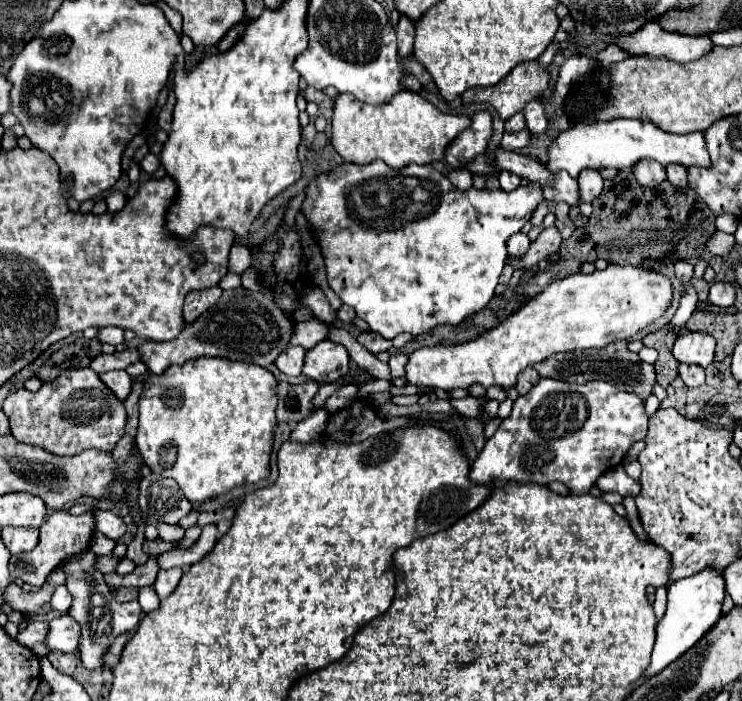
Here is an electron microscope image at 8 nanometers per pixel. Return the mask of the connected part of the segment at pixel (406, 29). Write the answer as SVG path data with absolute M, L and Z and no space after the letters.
M400 18L398 28L396 28L396 36L398 36L398 56L406 58L412 54L412 44L414 44L414 24L406 18Z

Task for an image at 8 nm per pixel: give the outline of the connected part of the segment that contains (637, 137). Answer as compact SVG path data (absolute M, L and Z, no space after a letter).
M610 120L610 122L594 122L594 124L576 124L570 130L562 132L548 148L548 170L570 170L572 178L578 178L580 170L584 168L630 168L638 160L652 158L662 166L668 164L682 164L682 166L702 166L710 168L710 154L706 148L704 132L690 132L690 134L670 134L654 126L650 120Z

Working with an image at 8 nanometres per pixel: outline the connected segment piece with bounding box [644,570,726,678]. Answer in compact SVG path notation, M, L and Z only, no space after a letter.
M712 570L696 572L696 576L680 578L668 586L668 608L664 618L656 626L656 644L652 650L652 662L644 674L646 678L662 672L668 664L690 650L718 622L718 618L722 616L724 594L724 576Z

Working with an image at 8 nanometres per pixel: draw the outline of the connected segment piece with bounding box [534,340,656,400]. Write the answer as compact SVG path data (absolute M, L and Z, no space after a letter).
M616 342L616 344L608 344L604 348L590 348L590 350L576 350L576 352L564 352L564 354L556 354L550 356L548 360L534 364L536 372L540 376L548 376L548 378L558 378L558 380L566 380L566 382L576 382L576 384L584 384L588 380L604 380L614 384L616 388L624 390L624 392L632 392L640 398L648 398L652 394L652 388L656 384L656 374L654 374L654 366L646 364L638 358L638 354L630 352L626 348L626 342Z

